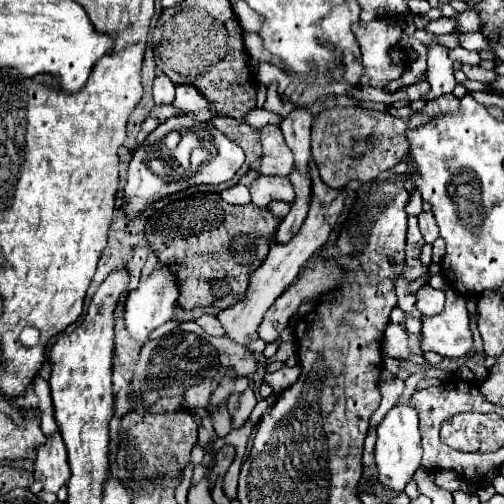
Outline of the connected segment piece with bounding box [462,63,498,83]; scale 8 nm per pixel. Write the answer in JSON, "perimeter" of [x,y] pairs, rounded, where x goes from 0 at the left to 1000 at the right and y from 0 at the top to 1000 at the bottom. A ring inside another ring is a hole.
{"perimeter":[[[917,129],[917,141],[925,145],[925,153],[929,157],[937,157],[937,161],[952,161],[952,165],[968,165],[972,157],[980,161],[988,149],[980,145],[980,141],[964,141],[964,137],[956,137],[956,133],[948,133],[948,129]]]}

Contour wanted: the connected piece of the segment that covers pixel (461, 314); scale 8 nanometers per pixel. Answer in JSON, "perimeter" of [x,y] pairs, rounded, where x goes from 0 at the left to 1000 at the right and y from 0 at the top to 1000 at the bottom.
{"perimeter":[[[885,577],[885,609],[873,625],[837,625],[837,657],[833,657],[833,692],[857,696],[877,708],[921,708],[940,692],[929,621],[921,617],[921,585]]]}

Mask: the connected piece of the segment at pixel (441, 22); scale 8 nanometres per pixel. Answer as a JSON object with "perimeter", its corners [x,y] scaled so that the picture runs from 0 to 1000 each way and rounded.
{"perimeter":[[[873,34],[869,42],[857,42],[845,50],[845,62],[857,69],[881,69],[881,65],[897,65],[901,62],[901,46],[893,38]]]}

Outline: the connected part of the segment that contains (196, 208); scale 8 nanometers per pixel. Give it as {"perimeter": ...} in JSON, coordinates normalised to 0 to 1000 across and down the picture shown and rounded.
{"perimeter":[[[373,379],[365,383],[365,399],[313,399],[278,431],[254,438],[258,442],[246,446],[246,462],[214,462],[214,486],[202,498],[202,526],[226,526],[230,538],[246,526],[246,510],[270,510],[278,514],[274,522],[286,522],[286,482],[298,482],[298,498],[306,498],[321,522],[353,522],[353,605],[361,613],[452,613],[484,593],[496,546],[516,530],[516,522],[524,522],[540,466],[560,435],[540,427],[532,411],[516,415],[504,403],[456,407],[433,383]]]}

